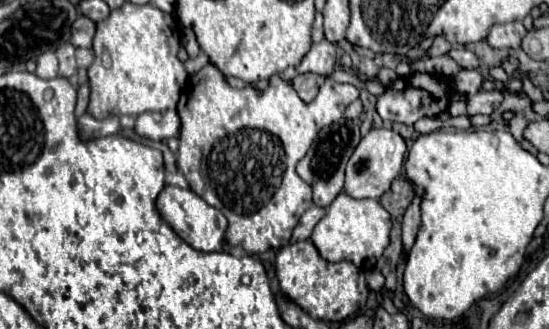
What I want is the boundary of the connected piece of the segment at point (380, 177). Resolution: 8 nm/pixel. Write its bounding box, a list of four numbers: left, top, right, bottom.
[345,129,407,199]

